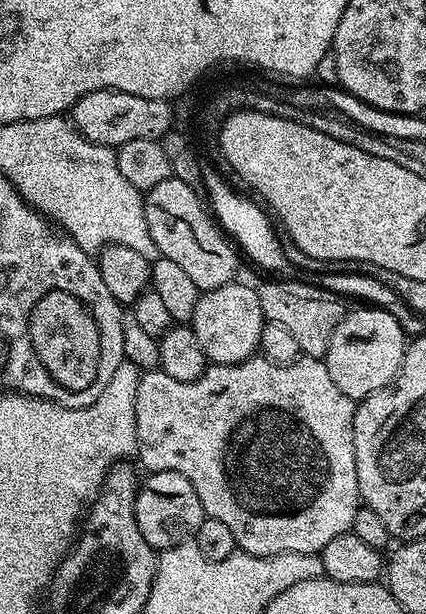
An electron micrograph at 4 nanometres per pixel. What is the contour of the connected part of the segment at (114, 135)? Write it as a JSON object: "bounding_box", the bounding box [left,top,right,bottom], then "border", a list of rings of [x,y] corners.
{"bounding_box":[69,90,175,148],"border":[[[98,90],[97,92],[89,92],[85,96],[81,96],[81,100],[77,100],[75,105],[71,107],[69,111],[70,121],[73,123],[76,130],[78,130],[81,136],[85,136],[93,144],[101,144],[102,146],[109,146],[117,148],[121,144],[129,144],[129,140],[162,140],[167,133],[173,130],[173,124],[175,114],[171,111],[172,103],[165,98],[146,98],[145,96],[133,96],[129,92],[121,92],[120,90]]]}

